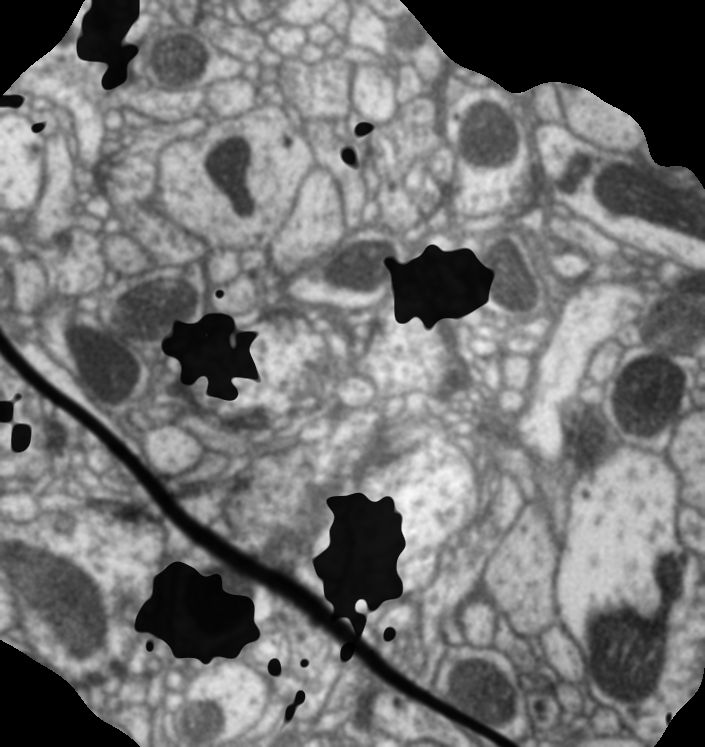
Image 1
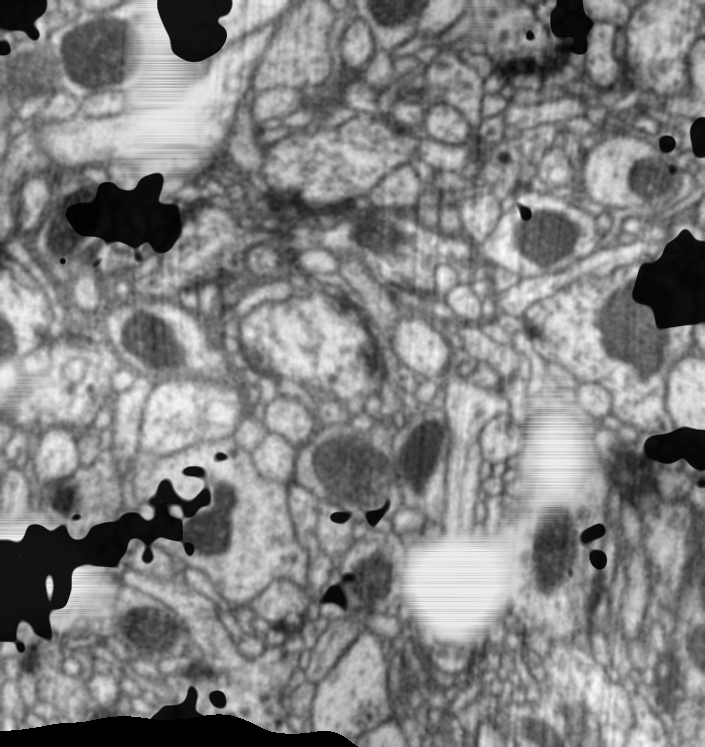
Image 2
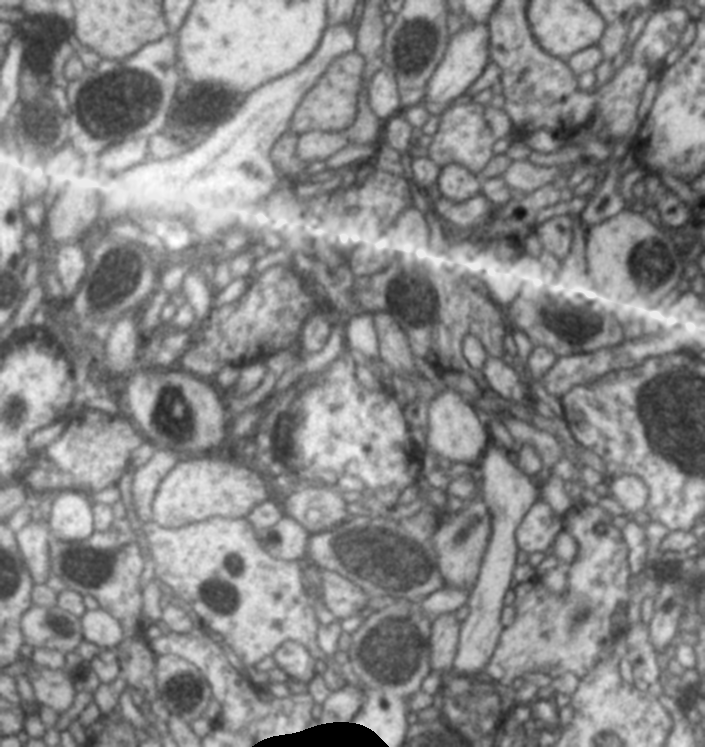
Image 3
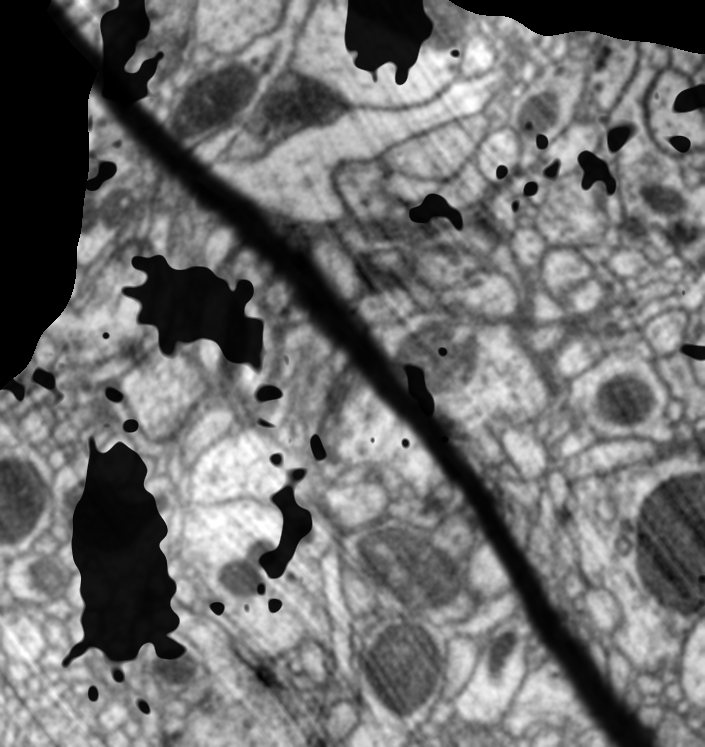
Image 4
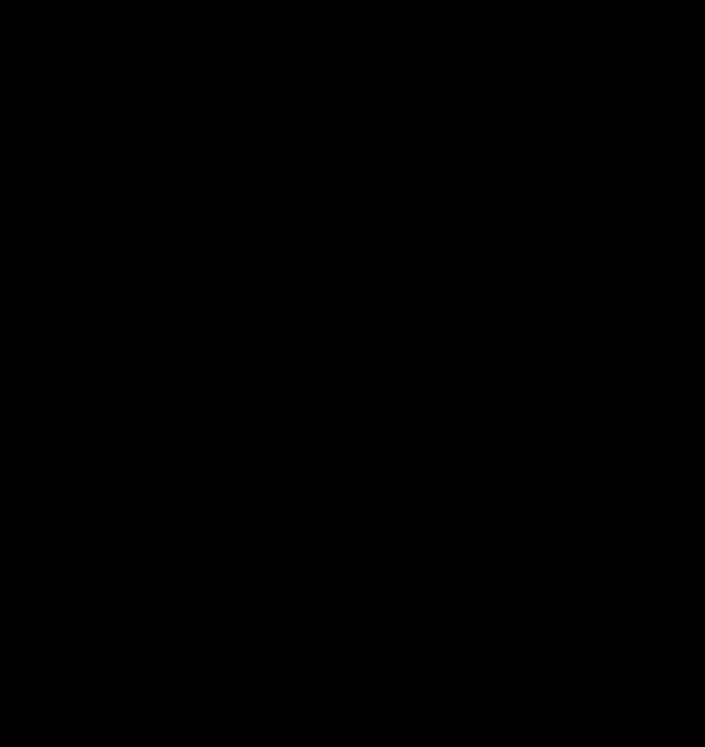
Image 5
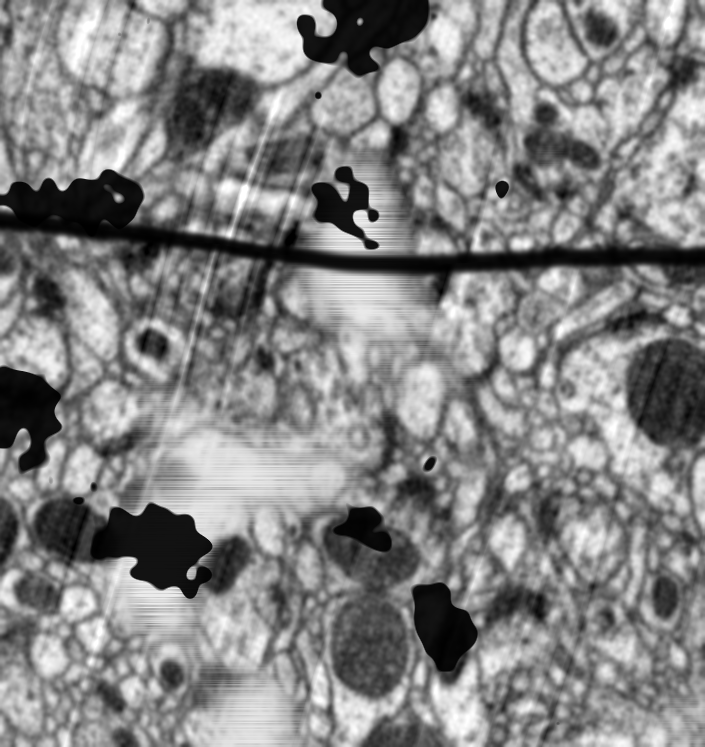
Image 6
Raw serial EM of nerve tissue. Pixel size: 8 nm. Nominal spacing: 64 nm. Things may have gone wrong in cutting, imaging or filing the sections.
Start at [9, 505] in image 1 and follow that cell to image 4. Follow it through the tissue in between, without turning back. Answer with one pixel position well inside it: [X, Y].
[604, 613]

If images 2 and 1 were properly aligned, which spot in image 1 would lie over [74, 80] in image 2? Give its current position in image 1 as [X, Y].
[643, 353]

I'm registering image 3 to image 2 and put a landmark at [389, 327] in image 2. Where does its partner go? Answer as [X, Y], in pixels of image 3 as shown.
[427, 415]

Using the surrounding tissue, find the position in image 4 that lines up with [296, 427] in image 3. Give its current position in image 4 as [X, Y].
[345, 404]

